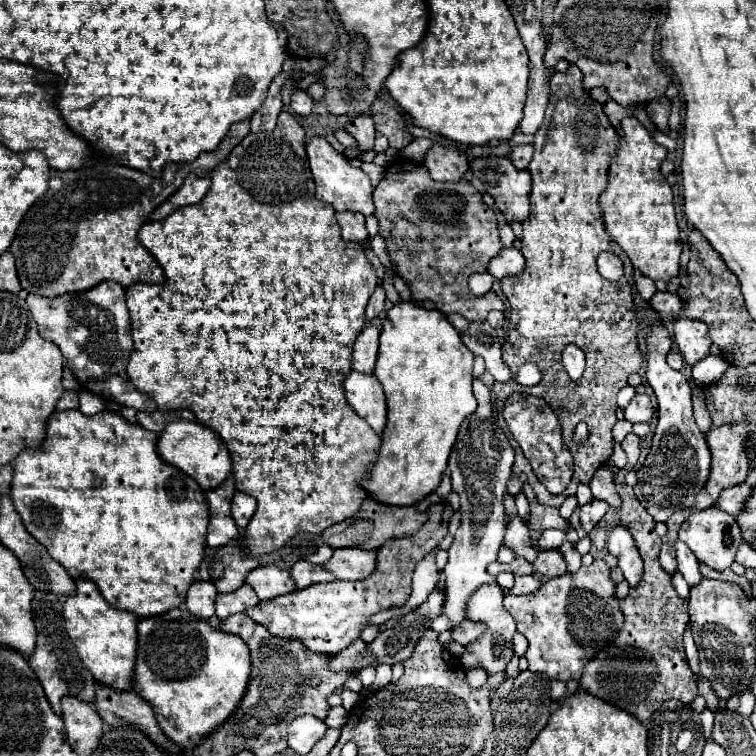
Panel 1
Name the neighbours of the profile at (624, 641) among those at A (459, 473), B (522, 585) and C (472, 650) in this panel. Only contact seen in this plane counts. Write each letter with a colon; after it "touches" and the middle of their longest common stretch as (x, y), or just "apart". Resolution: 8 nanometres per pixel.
A: apart
B: apart
C: apart

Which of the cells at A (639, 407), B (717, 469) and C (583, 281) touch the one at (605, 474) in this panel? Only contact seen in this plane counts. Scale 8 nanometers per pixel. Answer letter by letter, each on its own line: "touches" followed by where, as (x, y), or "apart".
A: apart
B: apart
C: touches (596, 471)

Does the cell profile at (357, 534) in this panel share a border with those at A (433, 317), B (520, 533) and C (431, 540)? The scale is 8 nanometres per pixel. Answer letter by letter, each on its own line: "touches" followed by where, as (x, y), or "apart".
A: touches (388, 504)
B: apart
C: touches (407, 534)

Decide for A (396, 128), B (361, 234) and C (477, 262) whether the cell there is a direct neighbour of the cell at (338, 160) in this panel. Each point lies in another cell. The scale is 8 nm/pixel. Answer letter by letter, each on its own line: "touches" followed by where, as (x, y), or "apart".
A: apart
B: touches (352, 210)
C: touches (373, 200)

